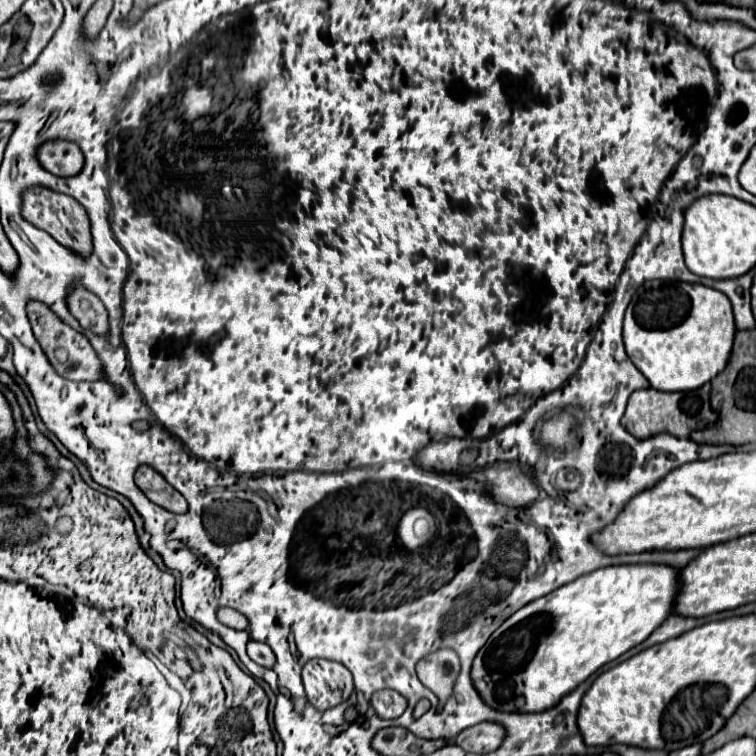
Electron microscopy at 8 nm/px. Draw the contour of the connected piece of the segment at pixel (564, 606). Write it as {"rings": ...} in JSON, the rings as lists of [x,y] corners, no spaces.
{"rings":[[[617,564],[579,576],[577,580],[557,588],[555,592],[525,604],[489,636],[471,668],[475,688],[479,688],[481,696],[487,700],[487,704],[491,704],[491,708],[507,712],[511,710],[513,694],[525,694],[525,704],[517,710],[547,710],[555,706],[567,692],[573,692],[601,666],[613,662],[633,646],[647,640],[673,614],[679,588],[681,568],[675,568],[671,564]]]}

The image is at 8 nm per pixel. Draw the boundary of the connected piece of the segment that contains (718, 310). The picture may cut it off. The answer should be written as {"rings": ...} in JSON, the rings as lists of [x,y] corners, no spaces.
{"rings":[[[681,280],[643,284],[623,322],[623,342],[631,362],[661,392],[689,392],[711,382],[727,366],[735,332],[733,308],[723,292]]]}

